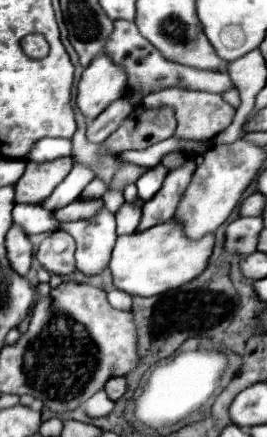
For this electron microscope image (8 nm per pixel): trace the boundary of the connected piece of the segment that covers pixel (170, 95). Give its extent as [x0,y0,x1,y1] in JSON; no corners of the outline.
[144,88,234,140]

